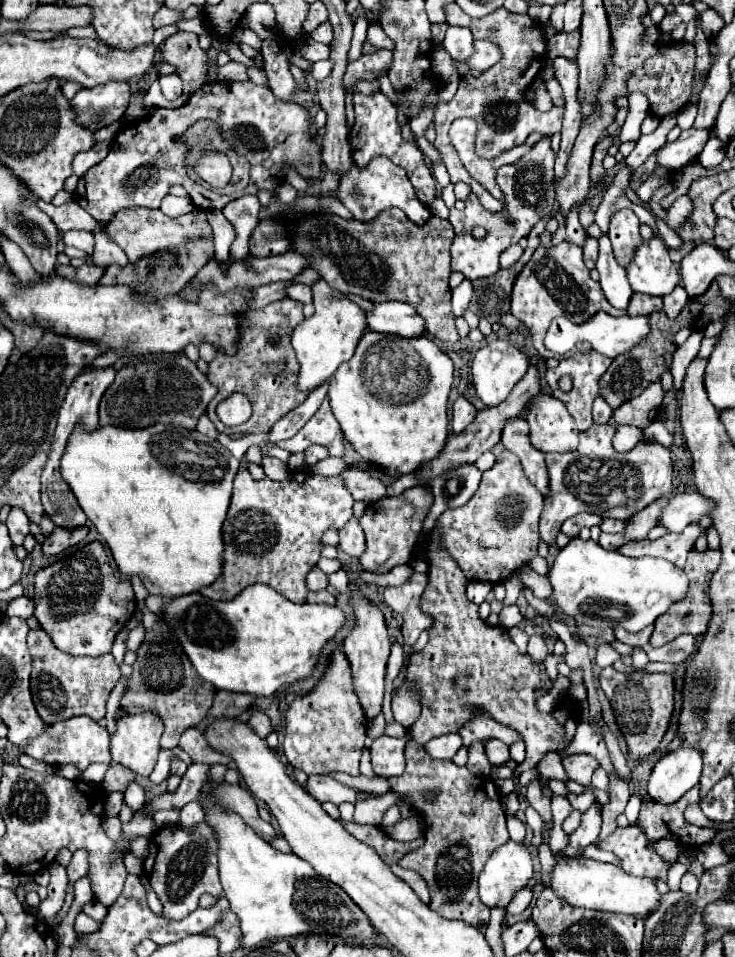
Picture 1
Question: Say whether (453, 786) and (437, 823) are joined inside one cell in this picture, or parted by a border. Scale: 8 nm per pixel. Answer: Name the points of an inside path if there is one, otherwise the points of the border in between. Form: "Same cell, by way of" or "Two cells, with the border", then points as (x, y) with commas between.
Same cell, by way of (456, 807)

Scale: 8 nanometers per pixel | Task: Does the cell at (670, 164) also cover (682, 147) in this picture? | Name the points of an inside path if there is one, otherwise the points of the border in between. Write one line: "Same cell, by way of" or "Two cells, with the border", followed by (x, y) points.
Same cell, by way of (671, 154)

